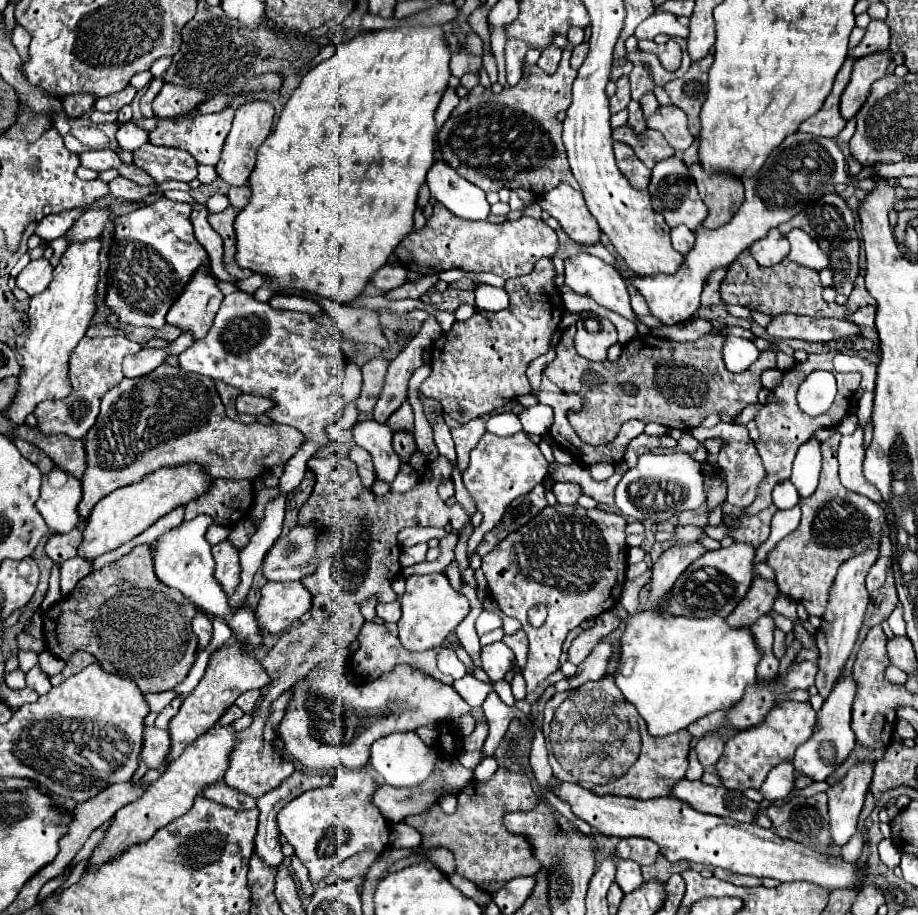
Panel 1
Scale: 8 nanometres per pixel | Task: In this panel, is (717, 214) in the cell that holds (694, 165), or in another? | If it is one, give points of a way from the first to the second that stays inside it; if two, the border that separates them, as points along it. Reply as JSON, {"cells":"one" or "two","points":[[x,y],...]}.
{"cells":"one","points":[[715,189]]}

